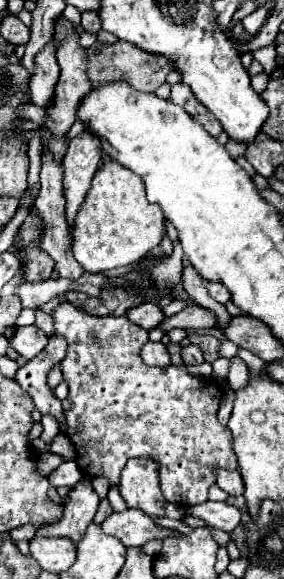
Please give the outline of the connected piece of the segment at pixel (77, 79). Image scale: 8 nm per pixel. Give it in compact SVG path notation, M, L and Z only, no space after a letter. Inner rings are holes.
M60 16L56 20L56 26L54 26L54 46L56 46L56 60L58 60L58 66L60 66L60 80L56 84L54 106L46 110L48 116L50 116L50 122L46 122L46 128L54 134L54 138L52 140L46 140L44 144L48 144L48 148L52 150L54 158L60 160L66 154L66 148L68 148L68 142L64 142L62 136L74 124L74 120L76 120L76 108L78 108L80 100L86 96L86 92L92 88L92 82L88 80L88 74L84 72L84 64L88 64L86 48L80 46L76 28L64 16Z

